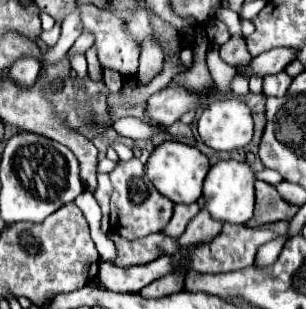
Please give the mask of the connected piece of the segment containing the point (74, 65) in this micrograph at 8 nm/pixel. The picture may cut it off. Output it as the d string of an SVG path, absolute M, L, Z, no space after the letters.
M73 55L70 59L71 68L74 70L76 77L81 80L88 75L87 61L85 55Z

